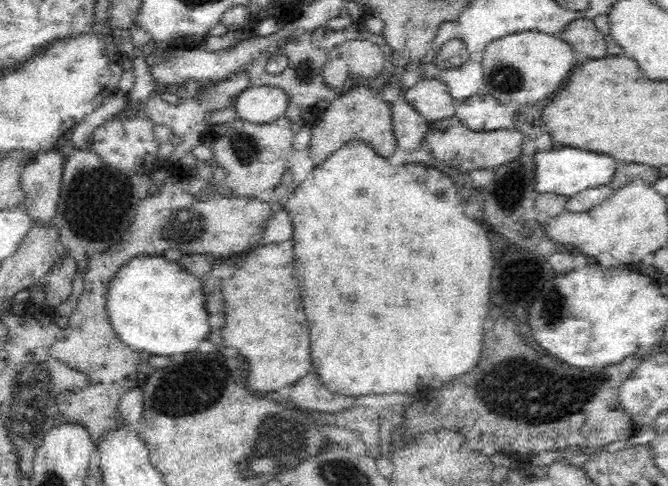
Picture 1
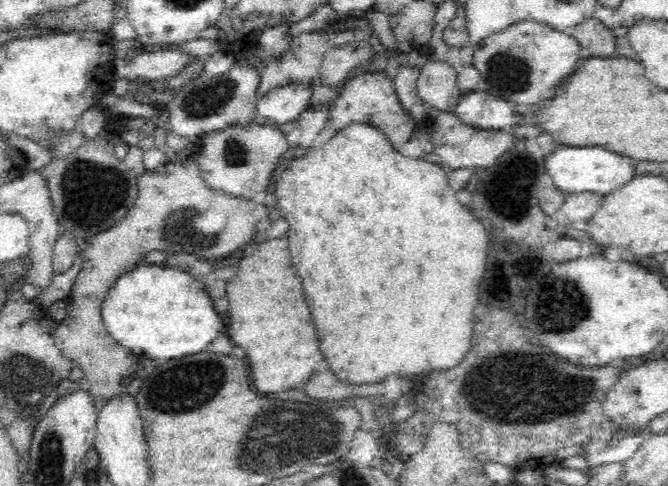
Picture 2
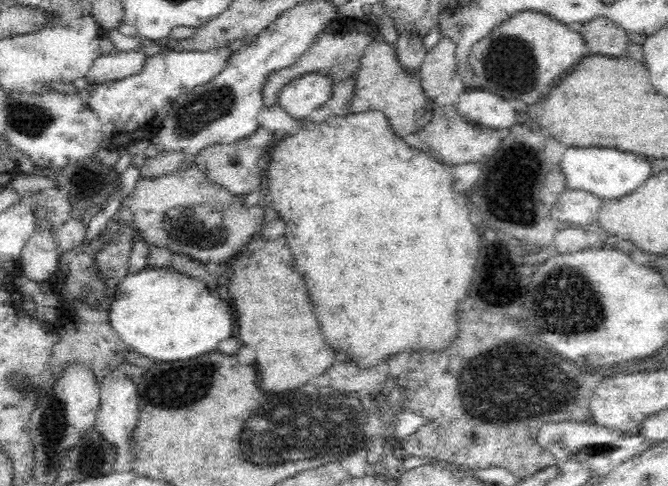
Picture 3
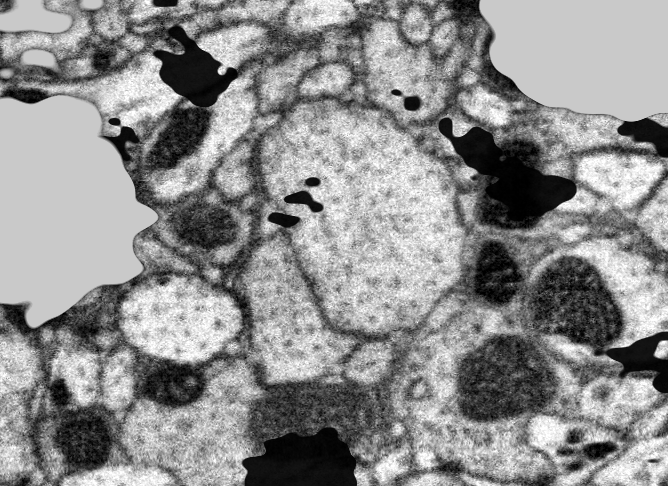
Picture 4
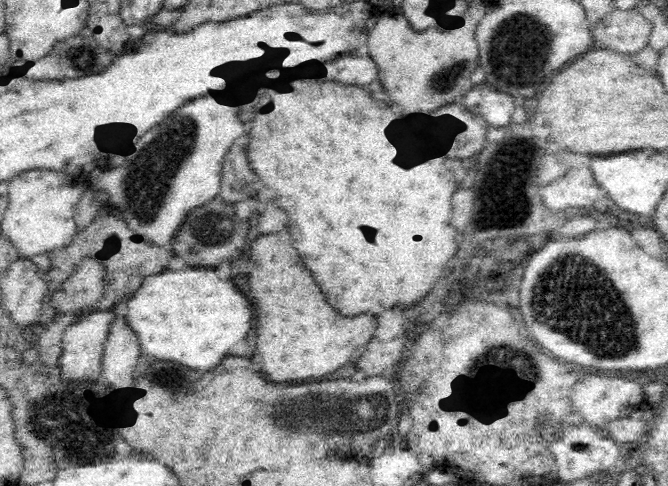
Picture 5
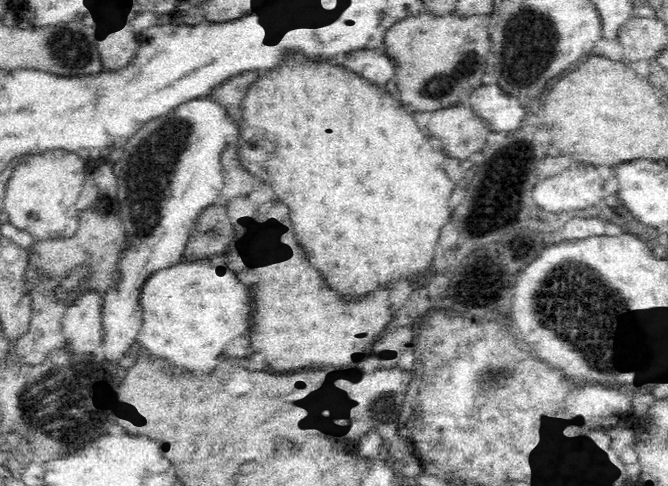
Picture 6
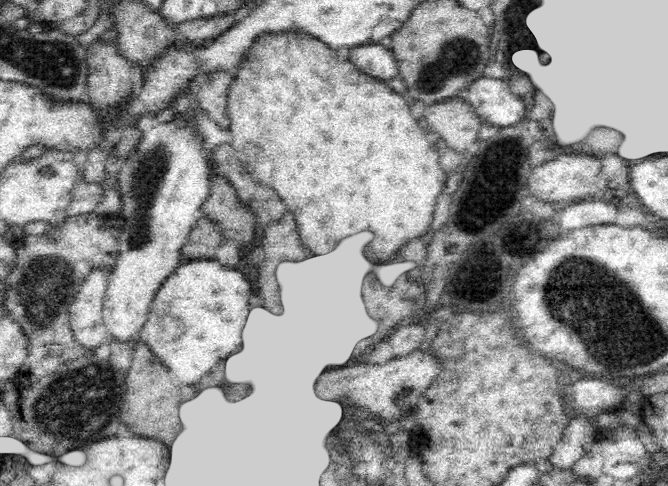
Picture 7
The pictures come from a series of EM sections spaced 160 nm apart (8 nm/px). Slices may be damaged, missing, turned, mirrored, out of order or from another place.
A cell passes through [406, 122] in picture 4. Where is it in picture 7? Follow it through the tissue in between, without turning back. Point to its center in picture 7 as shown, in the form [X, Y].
[443, 48]

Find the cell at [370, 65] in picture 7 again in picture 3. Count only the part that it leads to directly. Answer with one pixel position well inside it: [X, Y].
[306, 94]

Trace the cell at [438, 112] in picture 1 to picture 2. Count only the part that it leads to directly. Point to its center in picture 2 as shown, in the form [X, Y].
[437, 84]

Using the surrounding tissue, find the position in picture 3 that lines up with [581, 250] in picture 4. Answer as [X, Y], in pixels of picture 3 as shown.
[581, 250]

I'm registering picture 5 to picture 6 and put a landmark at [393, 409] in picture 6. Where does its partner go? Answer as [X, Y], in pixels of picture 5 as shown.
[398, 407]

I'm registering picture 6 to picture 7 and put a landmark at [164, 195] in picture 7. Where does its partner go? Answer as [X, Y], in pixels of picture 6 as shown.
[166, 190]

